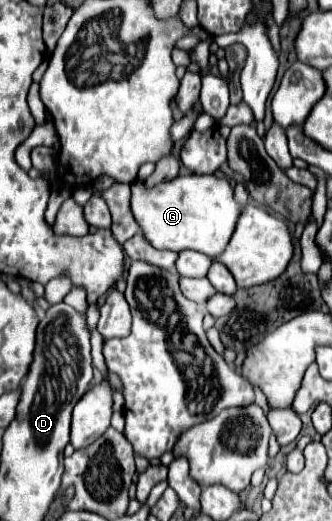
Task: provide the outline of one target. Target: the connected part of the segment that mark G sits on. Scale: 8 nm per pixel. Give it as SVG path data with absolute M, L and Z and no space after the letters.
M179 175L155 187L147 187L143 181L133 181L131 213L151 247L169 251L193 249L213 259L227 247L241 215L241 207L235 203L227 179L215 175Z

